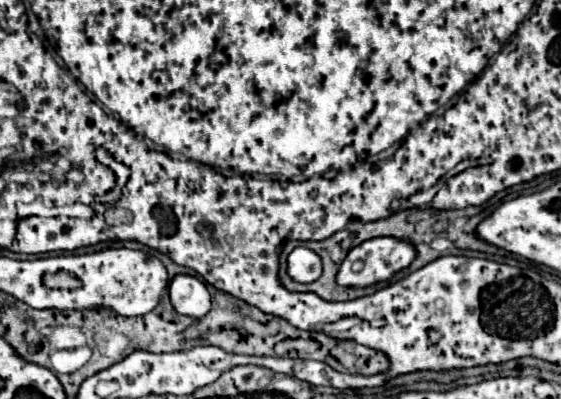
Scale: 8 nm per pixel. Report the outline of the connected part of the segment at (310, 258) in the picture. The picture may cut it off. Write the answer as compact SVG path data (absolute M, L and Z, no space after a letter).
M294 248L288 256L288 276L294 282L308 284L316 282L322 274L322 260L320 256L308 248Z

